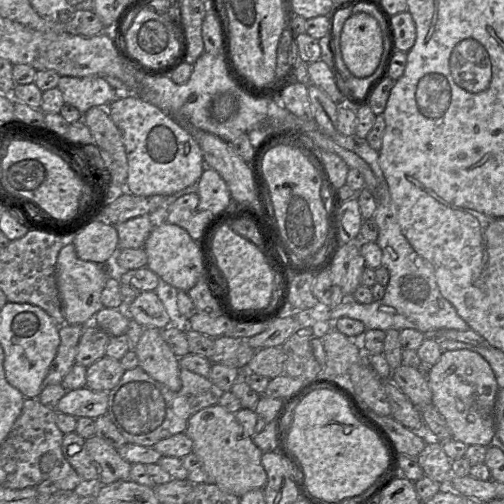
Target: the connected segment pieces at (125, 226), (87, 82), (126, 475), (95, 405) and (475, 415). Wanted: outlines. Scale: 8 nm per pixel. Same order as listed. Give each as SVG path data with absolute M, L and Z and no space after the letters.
M156 210L149 215L129 219L115 224L118 233L119 249L142 248L157 222L165 220L164 210Z
M61 76L58 88L66 104L85 114L92 107L107 107L121 94L103 76Z
M97 435L89 437L86 439L86 450L92 460L100 467L98 479L100 485L130 480L131 464L123 459L118 449L107 441Z
M88 387L67 391L58 402L56 411L76 418L97 418L107 414L108 392L94 391Z
M469 350L443 352L427 375L432 404L443 416L453 439L467 446L489 447L496 436L495 403L498 383L489 363Z

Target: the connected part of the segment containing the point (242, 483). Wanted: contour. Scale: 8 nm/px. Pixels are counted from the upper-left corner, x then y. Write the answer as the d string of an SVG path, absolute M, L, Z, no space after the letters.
M219 403L205 407L190 417L185 433L193 441L192 452L199 458L209 477L206 483L214 483L238 497L265 487L267 473L261 462L264 452L256 446L253 437L245 434L234 413Z

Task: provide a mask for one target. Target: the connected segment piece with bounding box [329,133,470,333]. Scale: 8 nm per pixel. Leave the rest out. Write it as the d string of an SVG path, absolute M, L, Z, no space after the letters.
M336 133L331 137L339 146L350 150L363 159L373 171L377 183L375 188L376 210L374 221L378 225L377 244L382 251L382 266L389 271L389 283L382 299L370 304L361 304L347 297L337 307L330 309L330 319L336 321L349 317L361 321L367 329L403 330L416 329L422 333L435 332L439 329L465 331L469 325L458 315L455 307L441 294L433 266L419 255L404 236L396 216L396 205L393 202L387 180L379 165L379 152L370 147L366 139L356 135L345 136Z

